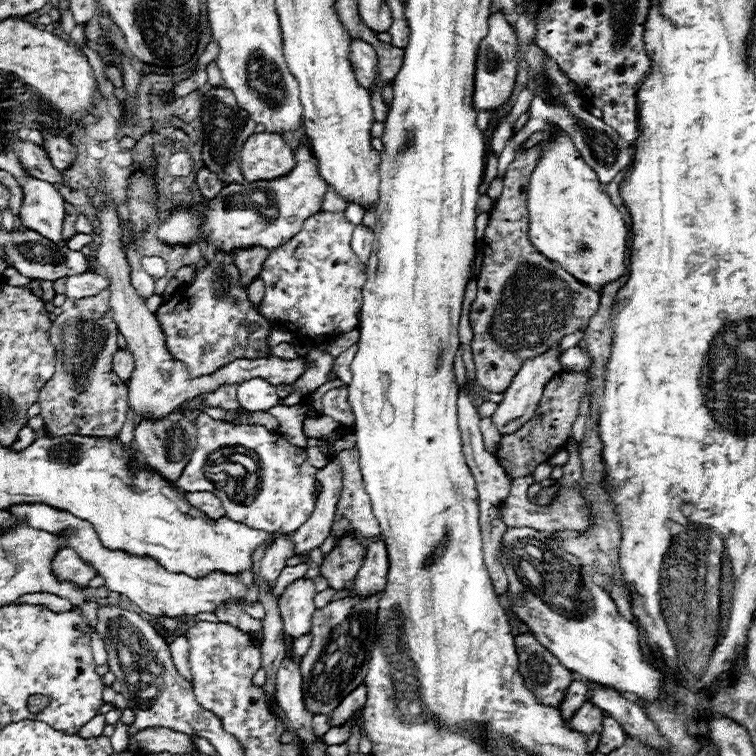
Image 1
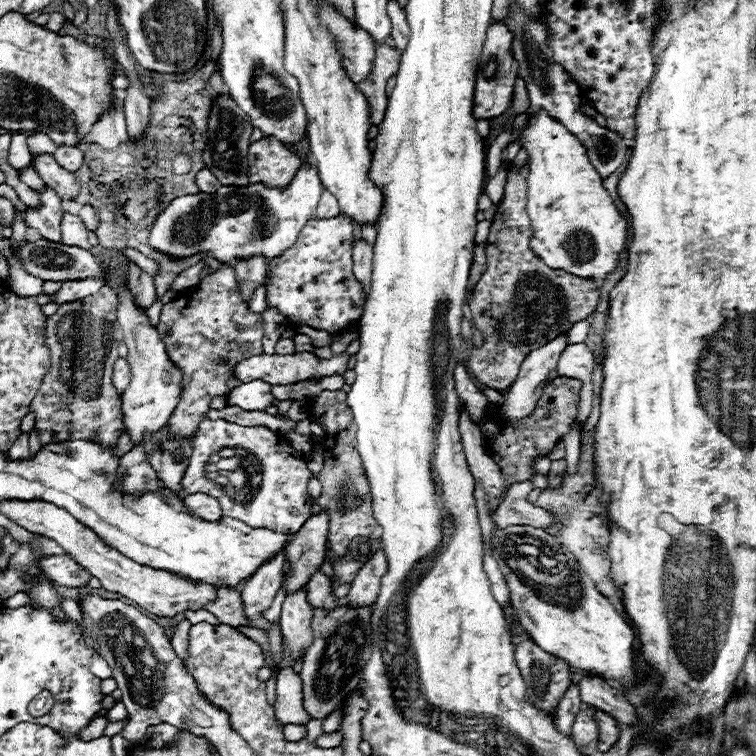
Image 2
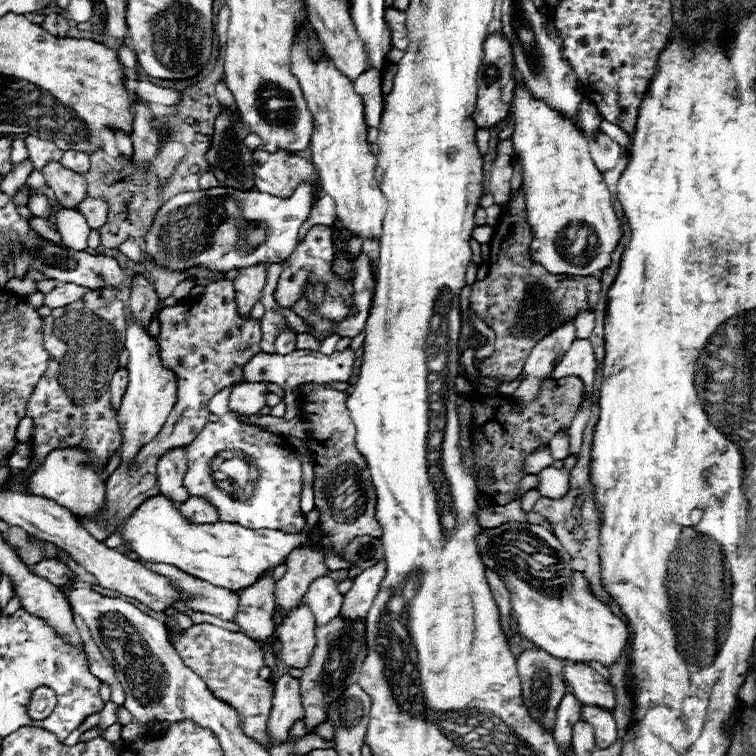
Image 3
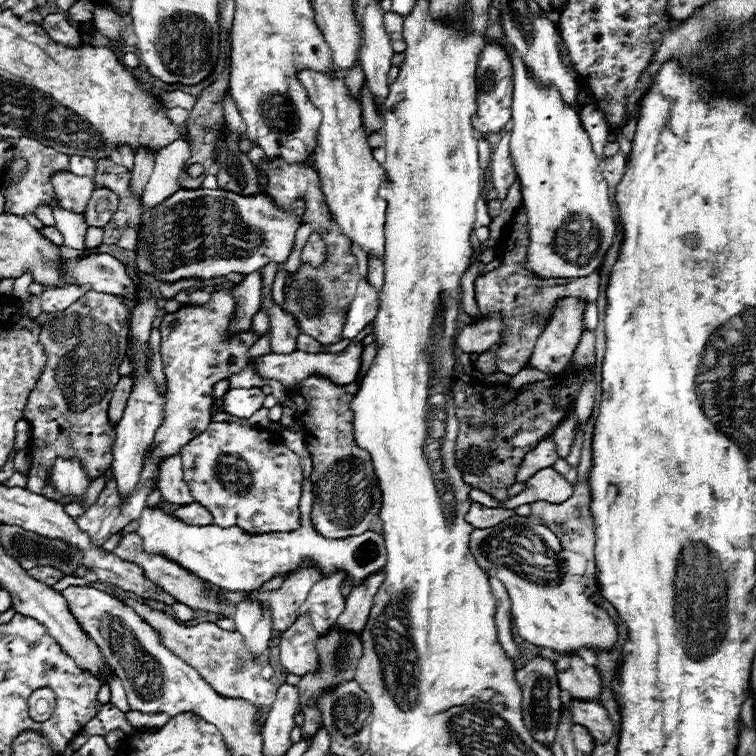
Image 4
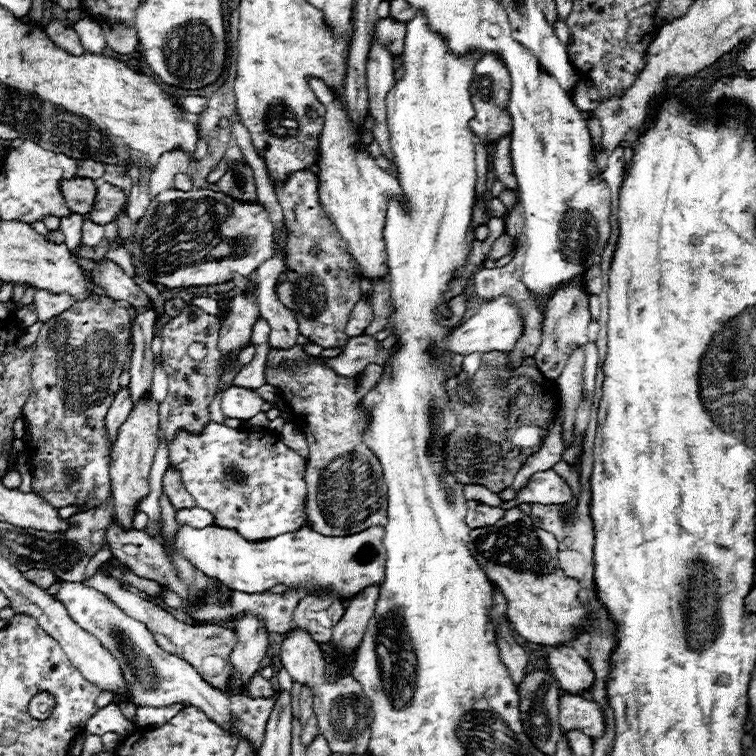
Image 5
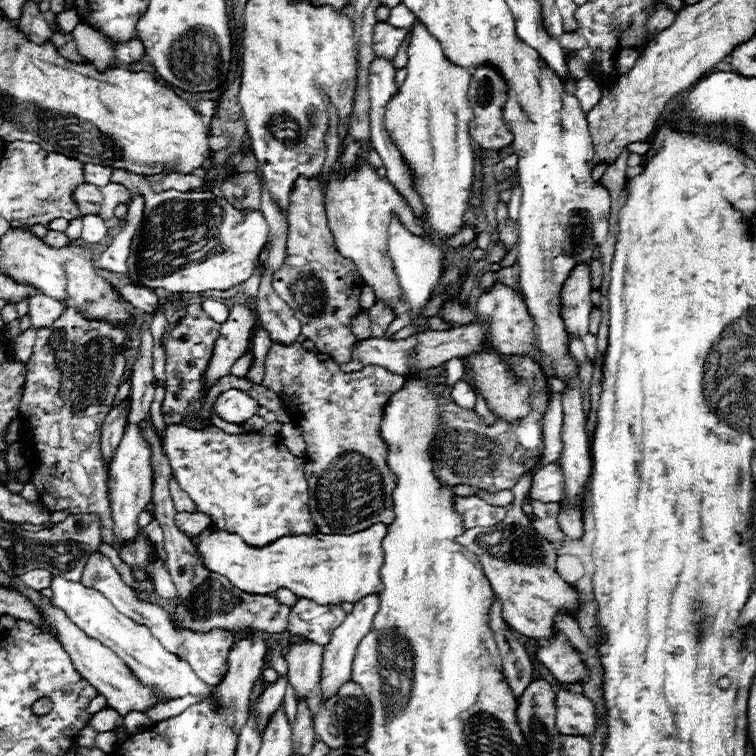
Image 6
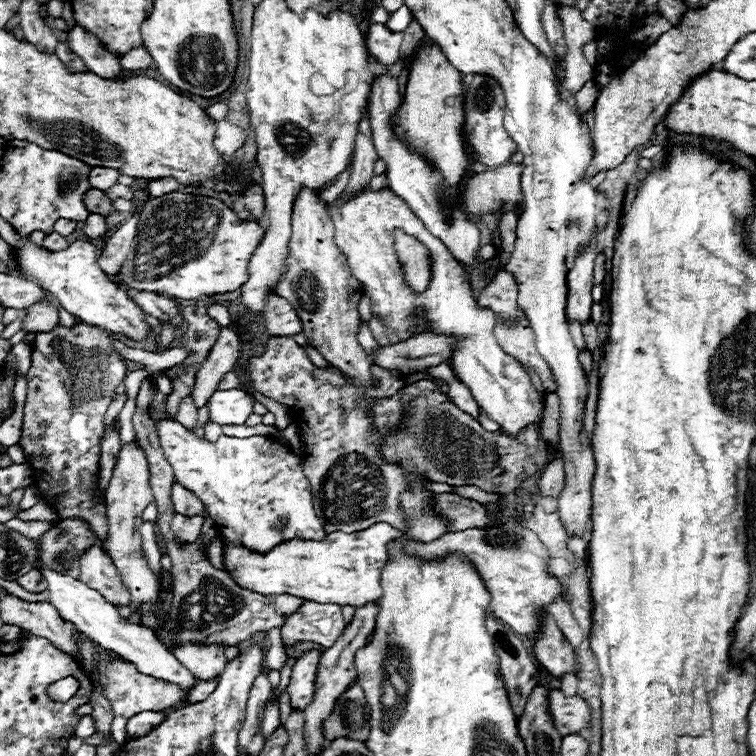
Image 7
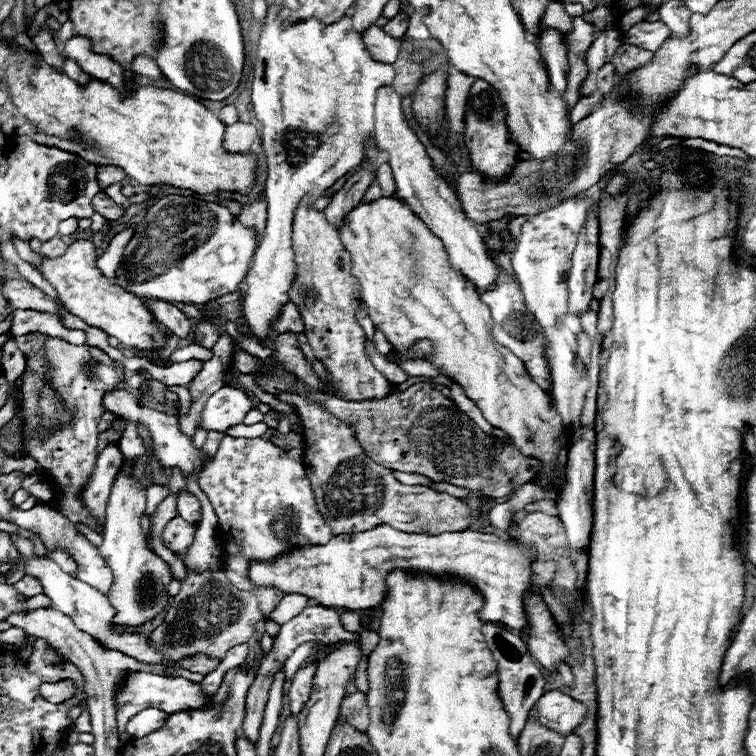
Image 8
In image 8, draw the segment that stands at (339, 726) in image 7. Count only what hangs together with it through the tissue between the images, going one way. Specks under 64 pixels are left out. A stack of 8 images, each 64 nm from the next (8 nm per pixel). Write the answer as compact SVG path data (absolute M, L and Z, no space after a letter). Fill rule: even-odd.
M356 692L356 696L348 696L348 702L342 704L340 724L350 722L358 732L368 734L368 724L370 724L368 714L370 714L370 708L366 704L366 696L362 692ZM350 708L352 708L352 712L350 712Z

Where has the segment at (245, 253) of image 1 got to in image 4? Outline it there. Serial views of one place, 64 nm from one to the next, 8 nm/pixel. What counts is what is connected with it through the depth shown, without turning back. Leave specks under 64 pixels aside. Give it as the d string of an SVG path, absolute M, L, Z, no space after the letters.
M260 270L244 276L240 284L232 288L232 296L236 300L236 316L232 320L232 330L248 330L252 324L252 316L260 308L262 302L262 274Z

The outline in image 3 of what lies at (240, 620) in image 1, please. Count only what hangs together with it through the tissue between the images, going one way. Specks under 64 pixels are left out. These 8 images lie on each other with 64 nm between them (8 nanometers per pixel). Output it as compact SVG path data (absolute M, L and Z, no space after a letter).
M146 562L146 566L162 576L166 576L168 580L172 580L180 590L194 594L196 598L186 602L188 608L214 614L226 622L236 622L238 604L240 604L238 592L232 592L228 588L216 588L204 580L196 580L194 576L188 576L186 572L180 572L178 568L172 568L170 564L148 564Z

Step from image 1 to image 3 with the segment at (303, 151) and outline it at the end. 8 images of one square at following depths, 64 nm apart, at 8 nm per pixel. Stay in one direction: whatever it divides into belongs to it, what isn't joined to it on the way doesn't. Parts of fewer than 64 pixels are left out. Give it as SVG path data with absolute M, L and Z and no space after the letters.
M300 182L290 198L278 198L258 190L236 190L236 188L212 188L198 192L182 192L170 198L154 216L154 224L146 234L146 260L152 260L158 266L168 266L170 270L182 270L190 266L208 266L210 270L238 270L244 266L252 266L256 262L274 264L282 262L290 256L296 246L298 230L308 220L312 210L314 190L312 184Z

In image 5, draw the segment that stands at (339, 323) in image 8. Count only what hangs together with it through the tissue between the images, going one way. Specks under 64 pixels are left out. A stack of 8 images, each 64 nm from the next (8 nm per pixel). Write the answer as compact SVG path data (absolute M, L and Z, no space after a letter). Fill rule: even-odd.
M298 170L290 174L284 184L274 184L274 192L282 206L288 226L288 280L276 286L280 302L294 312L300 334L320 344L322 348L346 346L346 322L354 304L360 298L360 268L348 254L346 242L336 232L328 214L320 204L318 176L310 170ZM320 244L322 254L314 256L312 246Z

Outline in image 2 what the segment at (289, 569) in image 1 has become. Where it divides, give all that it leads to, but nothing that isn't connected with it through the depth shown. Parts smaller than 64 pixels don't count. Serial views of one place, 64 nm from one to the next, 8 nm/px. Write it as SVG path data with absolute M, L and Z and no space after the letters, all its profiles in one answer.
M286 572L286 574L284 574L284 577L283 577L283 584L281 588L278 590L272 606L268 610L266 610L264 613L264 617L271 623L278 623L280 621L282 604L285 597L285 582L288 576L290 576L290 574Z

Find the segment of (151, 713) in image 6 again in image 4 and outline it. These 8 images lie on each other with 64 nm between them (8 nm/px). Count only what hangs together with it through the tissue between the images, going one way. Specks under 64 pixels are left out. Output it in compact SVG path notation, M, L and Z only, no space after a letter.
M126 712L124 716L132 726L140 730L158 730L170 720L170 716L164 714L142 714L142 712Z

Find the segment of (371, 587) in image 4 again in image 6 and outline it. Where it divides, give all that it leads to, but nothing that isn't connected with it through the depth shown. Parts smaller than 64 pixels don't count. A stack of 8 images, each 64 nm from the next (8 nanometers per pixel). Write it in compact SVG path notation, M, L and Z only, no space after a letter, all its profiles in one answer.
M368 594L362 600L358 600L352 608L352 612L344 618L344 622L334 630L330 642L324 646L324 656L322 656L322 678L320 678L320 686L322 686L322 696L328 698L332 694L336 694L336 690L348 682L352 678L352 660L356 656L356 648L360 644L360 640L370 632L372 626L372 618L378 612L378 604L380 604L380 596L378 594Z

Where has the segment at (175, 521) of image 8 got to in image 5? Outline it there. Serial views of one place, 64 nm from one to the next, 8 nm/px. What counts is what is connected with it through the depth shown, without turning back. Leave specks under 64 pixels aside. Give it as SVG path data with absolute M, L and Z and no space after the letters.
M200 506L194 508L182 508L176 512L178 524L188 524L192 528L206 528L214 524L214 516L208 510L202 510Z

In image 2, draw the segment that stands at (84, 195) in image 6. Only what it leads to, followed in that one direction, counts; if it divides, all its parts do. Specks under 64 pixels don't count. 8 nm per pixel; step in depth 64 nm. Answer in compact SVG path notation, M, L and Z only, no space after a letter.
M36 154L30 160L30 168L34 168L38 172L38 176L52 188L56 188L56 194L62 200L72 200L72 196L76 196L78 192L78 184L74 180L74 174L60 168L56 164L56 160L52 158L52 154Z

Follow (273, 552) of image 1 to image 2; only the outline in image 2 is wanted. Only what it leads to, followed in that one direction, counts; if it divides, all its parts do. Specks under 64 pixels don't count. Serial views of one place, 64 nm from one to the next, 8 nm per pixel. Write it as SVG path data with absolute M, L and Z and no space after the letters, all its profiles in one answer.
M282 548L276 556L266 560L244 584L242 584L242 602L246 608L246 616L252 620L254 628L268 630L268 620L260 616L266 608L270 608L280 582L282 582L282 566L286 562L286 548Z

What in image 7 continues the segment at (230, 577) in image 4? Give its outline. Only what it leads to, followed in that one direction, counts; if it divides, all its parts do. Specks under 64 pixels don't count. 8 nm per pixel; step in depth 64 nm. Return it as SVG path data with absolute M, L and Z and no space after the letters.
M386 522L374 524L362 532L332 532L322 540L288 540L280 542L272 550L260 554L244 546L234 546L226 538L216 536L206 548L208 560L216 570L228 572L232 580L244 588L264 596L292 594L318 604L360 606L376 602L382 596L380 572L388 560L386 542L402 536L400 530Z

